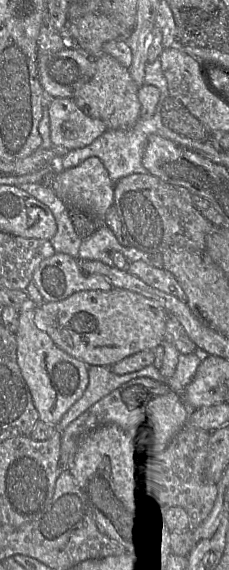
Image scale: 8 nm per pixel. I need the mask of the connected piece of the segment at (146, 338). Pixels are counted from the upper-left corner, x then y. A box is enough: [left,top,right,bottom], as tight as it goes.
[35,287,169,366]

